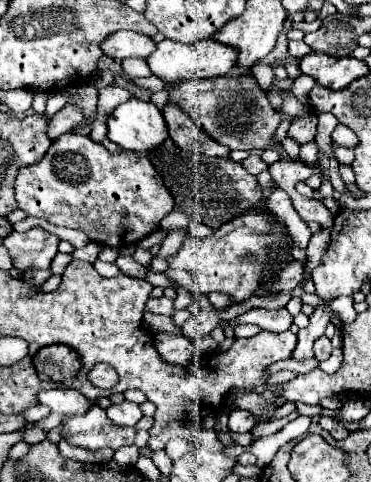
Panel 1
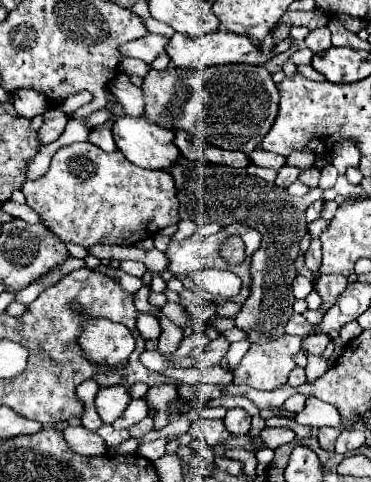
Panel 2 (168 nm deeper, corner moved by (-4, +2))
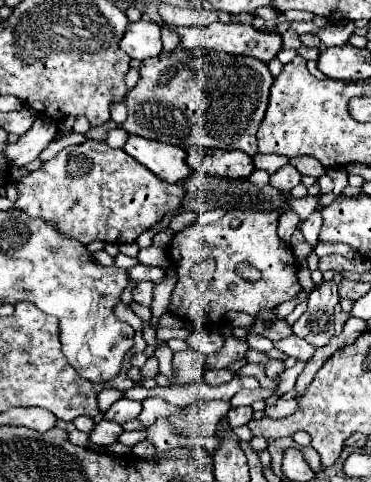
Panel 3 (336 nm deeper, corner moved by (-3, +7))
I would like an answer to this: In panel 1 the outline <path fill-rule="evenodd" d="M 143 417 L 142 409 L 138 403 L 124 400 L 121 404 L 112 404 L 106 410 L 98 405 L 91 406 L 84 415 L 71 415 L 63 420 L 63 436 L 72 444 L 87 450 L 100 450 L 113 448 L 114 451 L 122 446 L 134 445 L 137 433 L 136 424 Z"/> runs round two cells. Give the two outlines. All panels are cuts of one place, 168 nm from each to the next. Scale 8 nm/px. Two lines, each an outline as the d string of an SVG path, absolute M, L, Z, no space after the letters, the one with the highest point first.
M124 400L121 404L112 404L105 412L113 424L122 427L135 427L143 417L140 405L128 400Z
M98 405L91 406L84 415L71 415L62 422L63 436L72 444L87 450L100 450L101 448L113 448L114 451L122 448L122 446L134 445L134 438L137 433L136 427L116 426L108 418L105 410Z

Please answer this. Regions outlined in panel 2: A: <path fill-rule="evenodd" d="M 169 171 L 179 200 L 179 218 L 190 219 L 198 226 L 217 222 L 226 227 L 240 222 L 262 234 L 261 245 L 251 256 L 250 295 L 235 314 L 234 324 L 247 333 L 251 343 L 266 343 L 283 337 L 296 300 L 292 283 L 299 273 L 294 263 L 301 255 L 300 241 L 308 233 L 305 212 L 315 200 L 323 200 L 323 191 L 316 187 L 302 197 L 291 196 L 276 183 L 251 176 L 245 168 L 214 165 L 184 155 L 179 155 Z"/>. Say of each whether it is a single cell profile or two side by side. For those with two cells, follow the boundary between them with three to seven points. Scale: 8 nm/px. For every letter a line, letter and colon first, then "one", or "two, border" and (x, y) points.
A: one

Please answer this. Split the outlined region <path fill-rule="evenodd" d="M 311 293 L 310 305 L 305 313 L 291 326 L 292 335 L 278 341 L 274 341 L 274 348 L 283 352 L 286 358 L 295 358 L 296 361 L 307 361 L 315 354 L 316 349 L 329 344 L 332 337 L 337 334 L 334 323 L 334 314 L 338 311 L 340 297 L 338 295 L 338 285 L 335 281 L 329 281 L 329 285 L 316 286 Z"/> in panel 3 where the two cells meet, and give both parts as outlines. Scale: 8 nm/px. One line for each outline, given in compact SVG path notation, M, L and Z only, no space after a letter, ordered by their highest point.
M333 280L329 281L329 285L316 287L311 293L310 305L291 326L291 330L292 334L320 349L337 334L334 314L338 311L340 297L338 285Z
M292 334L278 341L274 341L274 348L283 352L286 358L295 358L296 361L307 361L315 354L316 347L306 339L300 339Z

